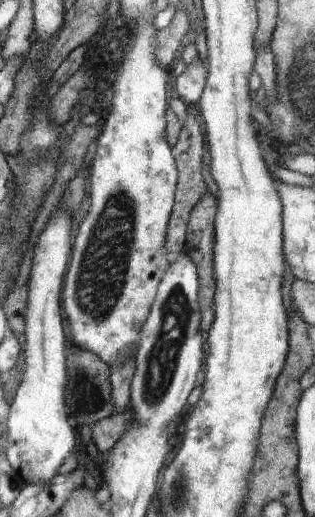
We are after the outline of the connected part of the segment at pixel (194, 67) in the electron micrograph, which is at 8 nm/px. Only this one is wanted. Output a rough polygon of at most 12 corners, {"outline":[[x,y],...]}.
{"outline":[[196,57],[176,79],[177,93],[195,109],[208,64]]}

